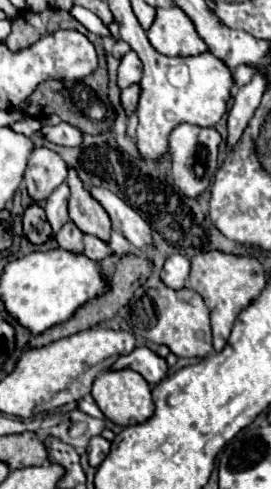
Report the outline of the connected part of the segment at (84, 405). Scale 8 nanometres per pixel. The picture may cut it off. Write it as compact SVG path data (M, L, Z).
M90 395L82 397L82 399L78 401L78 407L76 407L76 409L80 409L82 413L86 413L86 415L90 415L90 417L98 417L98 419L104 419L102 411L98 409L98 405L94 403L94 399L92 399Z

